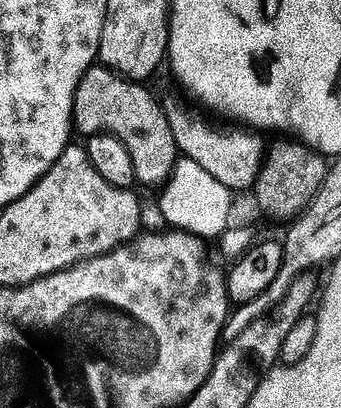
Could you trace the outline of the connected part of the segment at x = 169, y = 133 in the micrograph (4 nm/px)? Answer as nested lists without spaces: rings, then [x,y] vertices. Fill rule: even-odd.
[[[93,66],[84,75],[82,82],[76,88],[72,123],[77,133],[84,132],[83,134],[99,134],[118,138],[118,142],[122,142],[122,146],[126,146],[126,150],[130,152],[130,159],[134,162],[134,174],[136,175],[137,185],[141,189],[144,187],[160,190],[164,188],[171,178],[177,161],[182,156],[179,147],[175,144],[174,133],[170,128],[165,109],[165,105],[160,105],[156,101],[155,94],[143,83],[129,80],[109,68]]]

